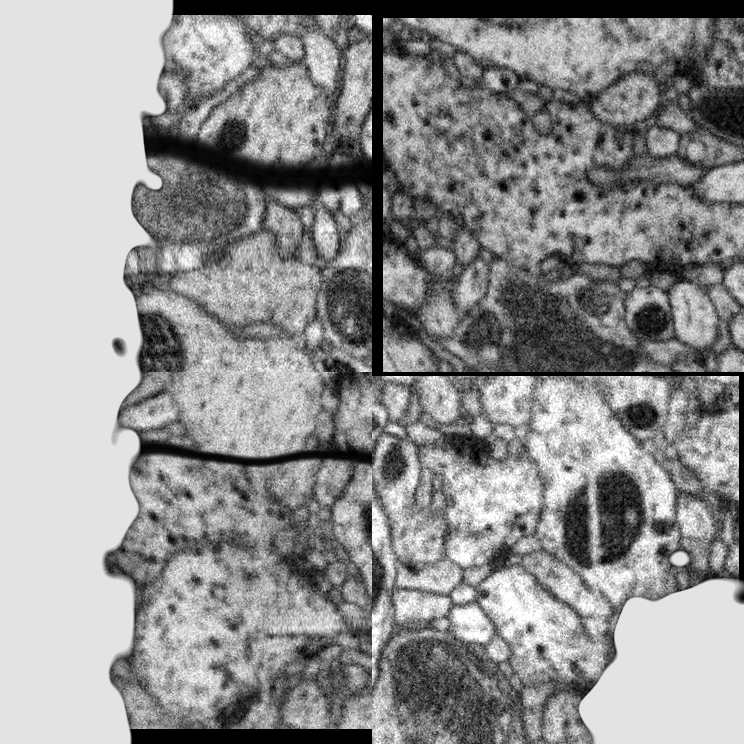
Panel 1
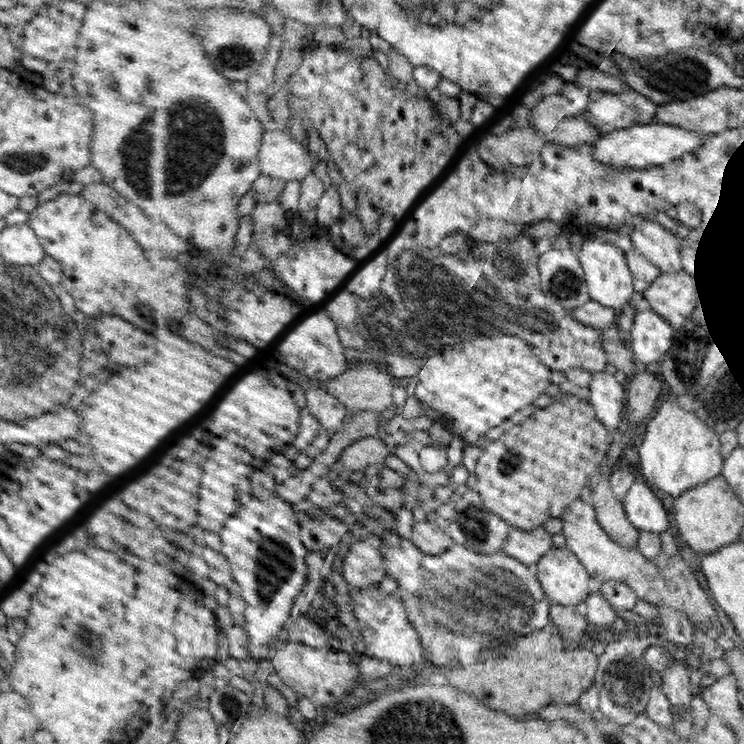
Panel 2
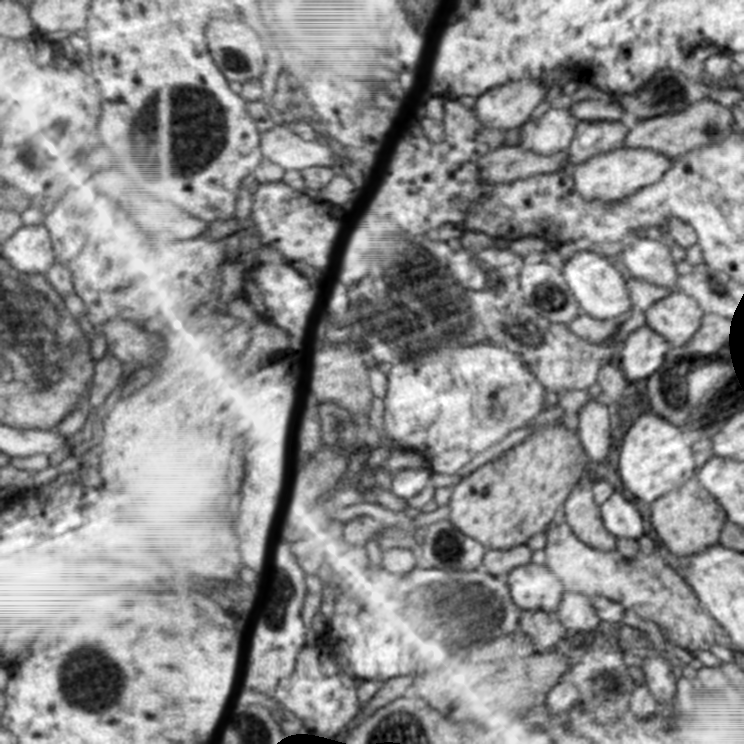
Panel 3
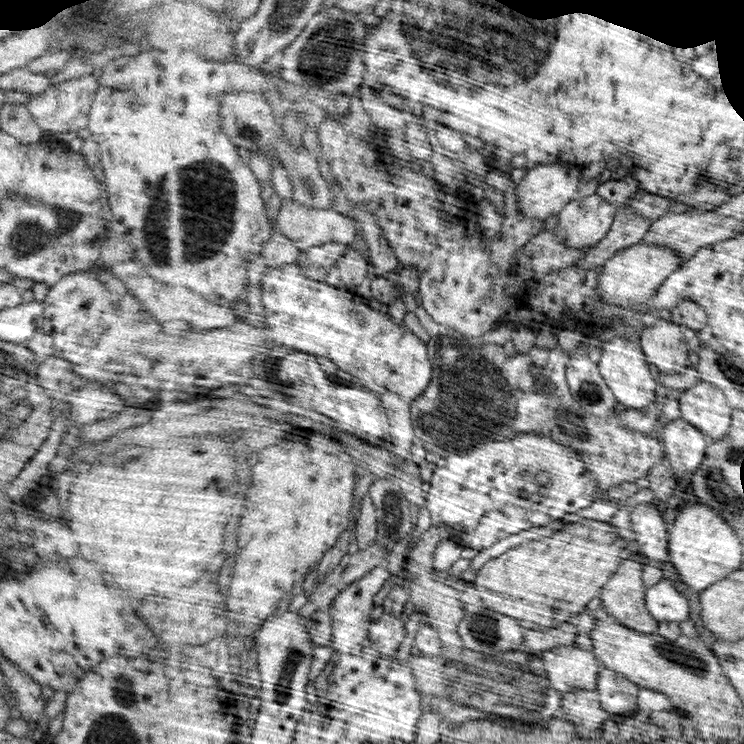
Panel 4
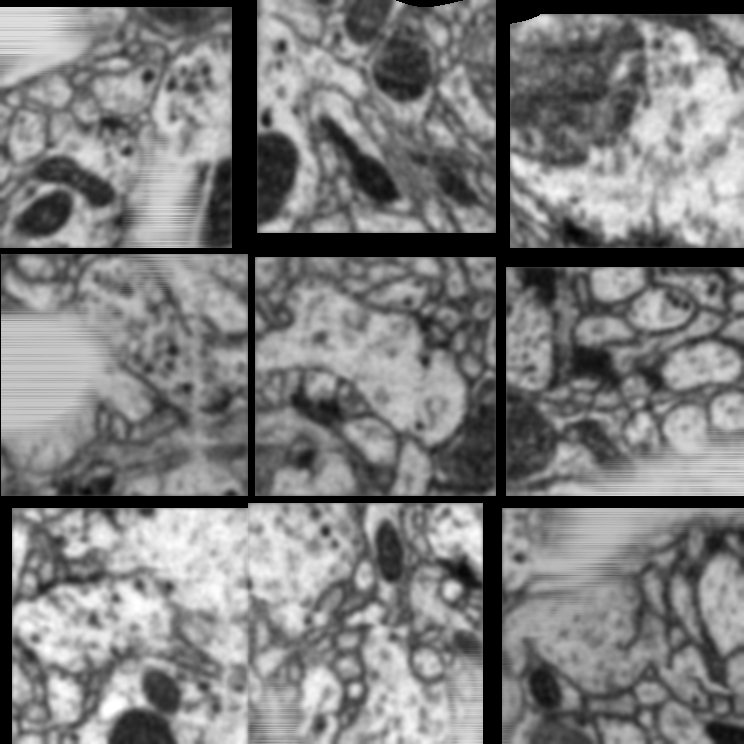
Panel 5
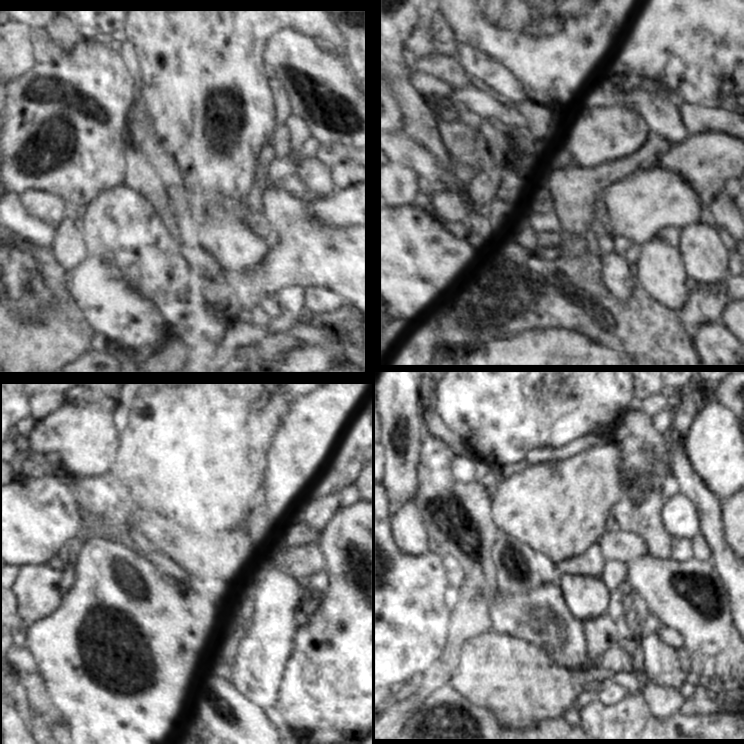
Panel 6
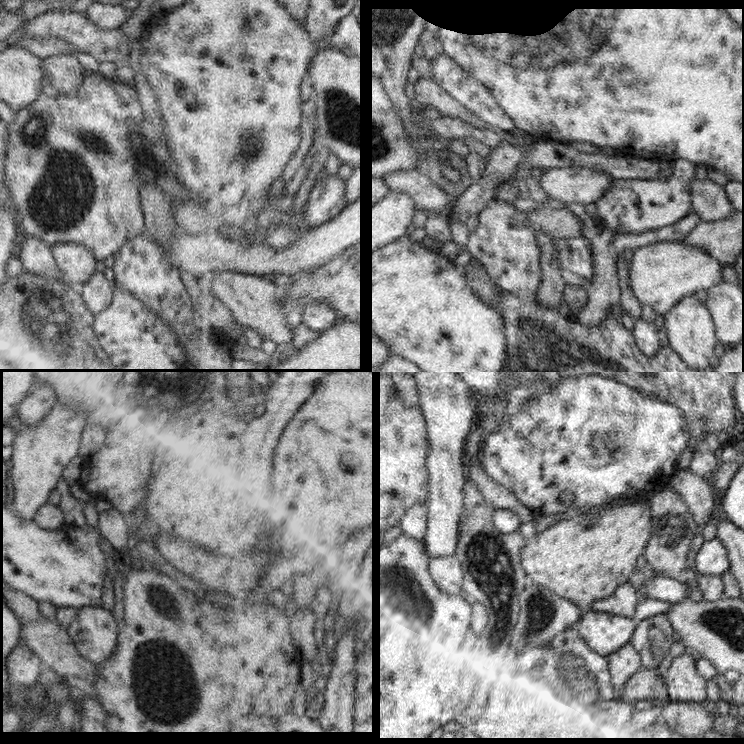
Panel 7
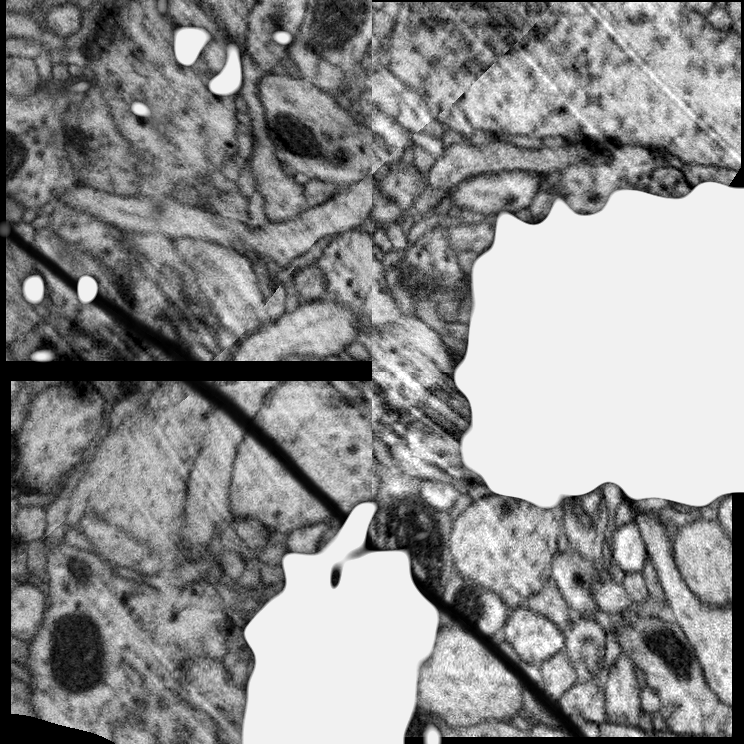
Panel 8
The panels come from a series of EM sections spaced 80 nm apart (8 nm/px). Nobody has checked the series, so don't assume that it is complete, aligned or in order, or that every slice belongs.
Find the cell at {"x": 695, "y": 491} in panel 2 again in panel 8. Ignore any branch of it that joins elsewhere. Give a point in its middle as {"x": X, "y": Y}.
{"x": 710, "y": 562}

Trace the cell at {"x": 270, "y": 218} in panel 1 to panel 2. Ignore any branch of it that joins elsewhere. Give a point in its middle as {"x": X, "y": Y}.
{"x": 573, "y": 623}

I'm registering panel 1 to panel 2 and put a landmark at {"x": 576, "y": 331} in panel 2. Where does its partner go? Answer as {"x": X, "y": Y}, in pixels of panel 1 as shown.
{"x": 665, "y": 366}

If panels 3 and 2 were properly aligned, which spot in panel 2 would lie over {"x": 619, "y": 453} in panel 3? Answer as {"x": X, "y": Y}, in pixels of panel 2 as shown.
{"x": 645, "y": 438}

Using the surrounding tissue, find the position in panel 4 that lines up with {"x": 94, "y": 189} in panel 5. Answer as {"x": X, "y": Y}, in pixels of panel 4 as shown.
{"x": 58, "y": 212}

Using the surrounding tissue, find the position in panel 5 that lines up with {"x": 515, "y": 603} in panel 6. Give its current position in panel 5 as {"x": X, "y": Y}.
{"x": 544, "y": 735}

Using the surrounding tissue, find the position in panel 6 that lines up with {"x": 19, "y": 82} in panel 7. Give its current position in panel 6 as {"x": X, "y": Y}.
{"x": 19, "y": 50}

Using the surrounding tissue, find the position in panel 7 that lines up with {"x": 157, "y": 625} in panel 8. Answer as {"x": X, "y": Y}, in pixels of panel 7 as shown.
{"x": 237, "y": 654}

